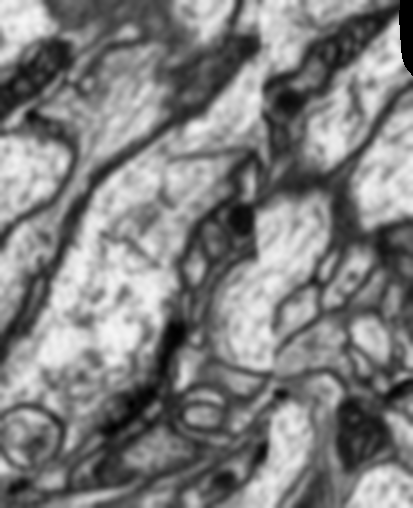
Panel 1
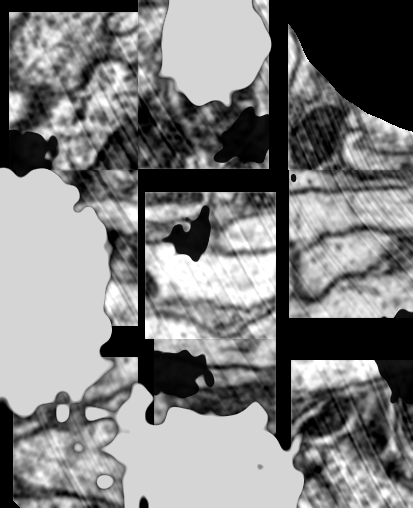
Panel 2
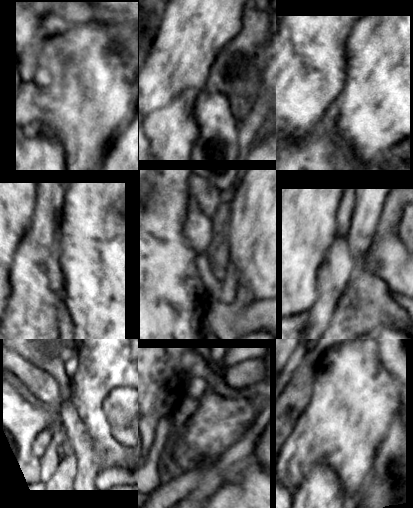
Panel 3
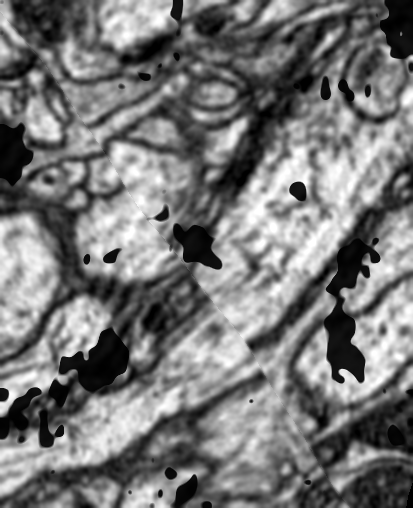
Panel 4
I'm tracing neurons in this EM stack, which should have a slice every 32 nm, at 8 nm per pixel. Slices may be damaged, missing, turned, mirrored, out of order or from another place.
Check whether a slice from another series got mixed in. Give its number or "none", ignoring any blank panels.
2

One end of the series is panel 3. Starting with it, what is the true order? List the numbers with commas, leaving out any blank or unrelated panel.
3, 1, 4

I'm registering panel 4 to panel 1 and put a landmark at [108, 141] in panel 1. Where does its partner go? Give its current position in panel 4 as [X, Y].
[269, 403]

